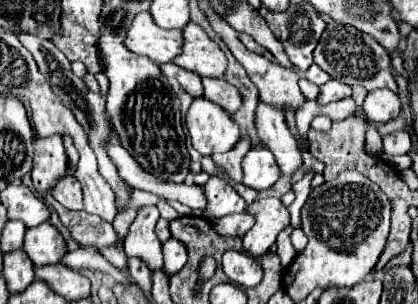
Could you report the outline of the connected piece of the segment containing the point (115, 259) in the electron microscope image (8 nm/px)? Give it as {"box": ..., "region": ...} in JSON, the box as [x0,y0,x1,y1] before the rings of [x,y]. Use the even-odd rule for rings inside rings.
{"box":[99,243,127,269],"region":[[[119,243],[117,247],[99,249],[99,251],[101,251],[101,255],[103,255],[107,261],[111,261],[115,267],[125,269],[125,265],[127,265],[127,255],[125,255],[125,251],[123,251],[123,243]]]}

